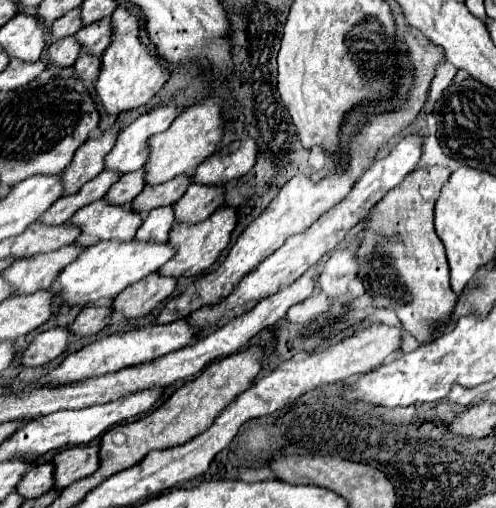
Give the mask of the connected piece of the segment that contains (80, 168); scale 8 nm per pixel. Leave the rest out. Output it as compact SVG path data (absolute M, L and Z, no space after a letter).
M114 126L110 130L104 130L98 138L88 138L78 150L72 160L72 164L62 172L64 182L64 194L76 194L88 180L96 178L104 170L104 156L108 154L108 148L116 144L116 136L122 128Z

